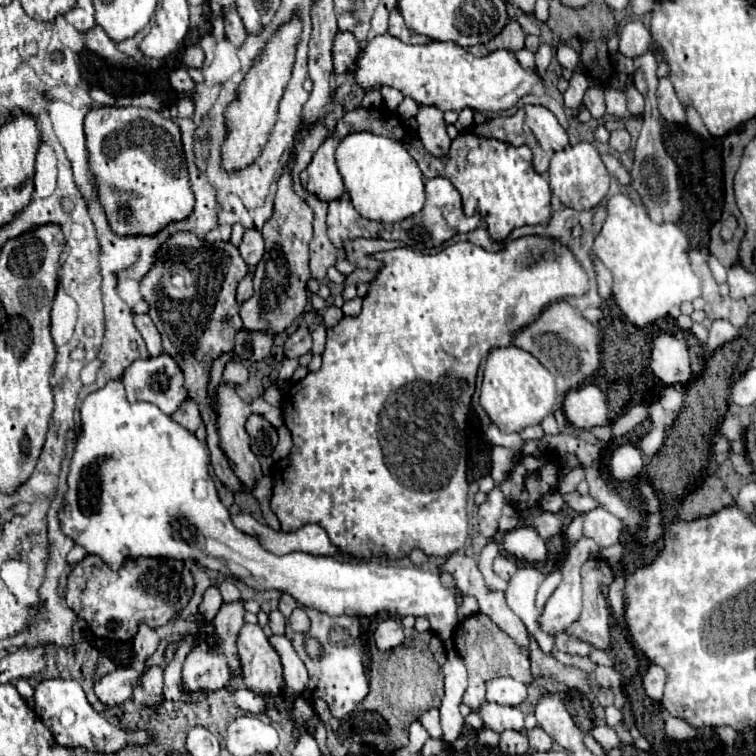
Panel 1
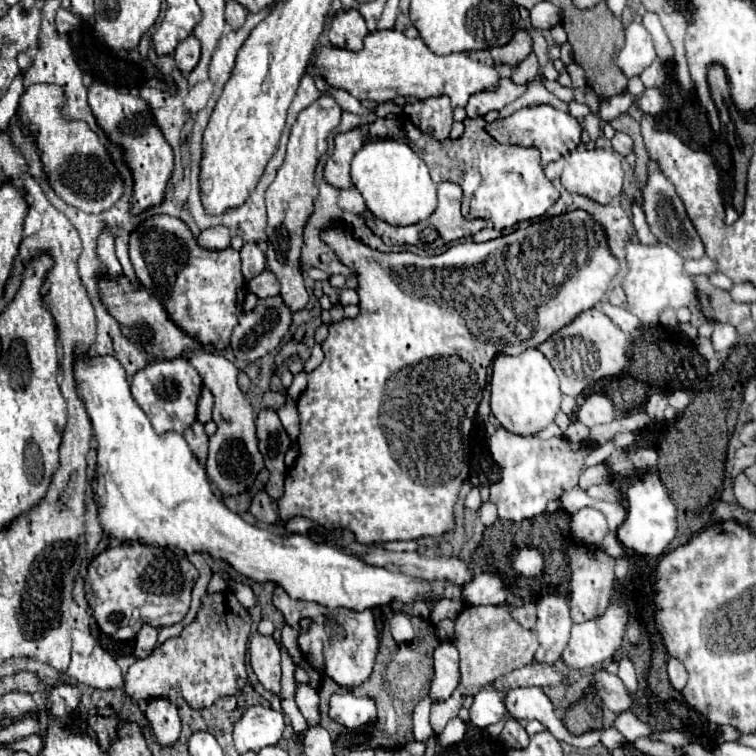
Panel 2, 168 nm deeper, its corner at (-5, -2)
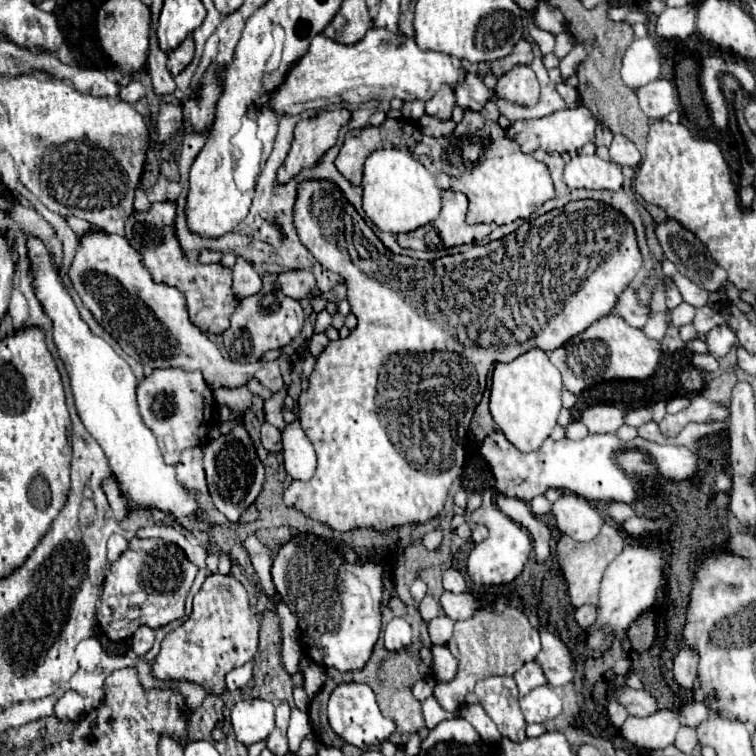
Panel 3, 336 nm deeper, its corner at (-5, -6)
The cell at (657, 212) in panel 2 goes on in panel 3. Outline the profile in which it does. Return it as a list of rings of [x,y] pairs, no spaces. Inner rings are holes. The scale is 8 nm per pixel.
[[[667,218],[667,220],[663,220],[663,222],[657,222],[657,224],[655,224],[655,236],[657,236],[657,240],[659,240],[661,248],[663,248],[663,254],[677,266],[677,270],[679,270],[683,276],[687,276],[689,280],[701,284],[701,286],[703,286],[705,290],[709,290],[709,292],[715,292],[721,284],[727,284],[729,302],[731,302],[731,304],[737,304],[737,308],[741,308],[741,312],[745,312],[745,314],[753,310],[751,304],[741,302],[739,290],[737,290],[733,284],[729,284],[729,280],[727,280],[727,272],[713,262],[711,254],[707,254],[707,250],[705,250],[705,246],[701,244],[701,240],[695,238],[695,234],[689,232],[683,224],[679,224],[675,218]]]

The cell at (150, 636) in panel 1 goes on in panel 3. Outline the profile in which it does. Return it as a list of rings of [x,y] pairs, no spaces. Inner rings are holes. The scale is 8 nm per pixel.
[[[141,626],[135,636],[133,636],[133,652],[137,656],[145,656],[151,648],[153,648],[153,642],[155,642],[155,630],[149,628],[149,626]]]

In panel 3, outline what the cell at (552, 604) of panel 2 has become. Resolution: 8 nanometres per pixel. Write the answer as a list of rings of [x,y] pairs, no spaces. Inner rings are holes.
[[[533,662],[533,664],[525,664],[523,668],[519,668],[513,678],[517,680],[517,686],[519,686],[519,694],[525,696],[525,692],[541,686],[541,684],[547,684],[547,678],[545,678],[545,672],[541,668],[541,664]]]

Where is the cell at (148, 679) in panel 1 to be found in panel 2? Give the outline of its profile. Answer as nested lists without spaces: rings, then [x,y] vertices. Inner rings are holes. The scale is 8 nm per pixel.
[[[153,698],[145,710],[145,718],[149,720],[157,744],[169,748],[177,742],[181,732],[181,720],[173,702],[169,702],[167,698]]]

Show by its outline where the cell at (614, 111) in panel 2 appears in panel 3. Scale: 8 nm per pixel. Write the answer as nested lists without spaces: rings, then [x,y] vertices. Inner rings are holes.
[[[651,36],[635,38],[623,56],[621,66],[623,84],[631,90],[637,90],[657,80],[659,72],[661,72],[661,56],[657,50],[657,42]]]

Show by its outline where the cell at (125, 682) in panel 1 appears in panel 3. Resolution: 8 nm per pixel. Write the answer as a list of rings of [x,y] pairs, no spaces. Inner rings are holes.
[[[213,574],[209,576],[201,590],[193,598],[193,612],[185,624],[175,628],[165,636],[161,642],[161,650],[153,662],[151,674],[153,678],[159,680],[179,680],[179,682],[193,682],[199,684],[207,690],[207,694],[221,696],[227,692],[225,686],[225,676],[233,670],[249,662],[257,654],[257,644],[259,644],[259,620],[257,614],[249,606],[249,596],[247,590],[241,586],[241,582],[233,576],[223,576],[223,574]]]

